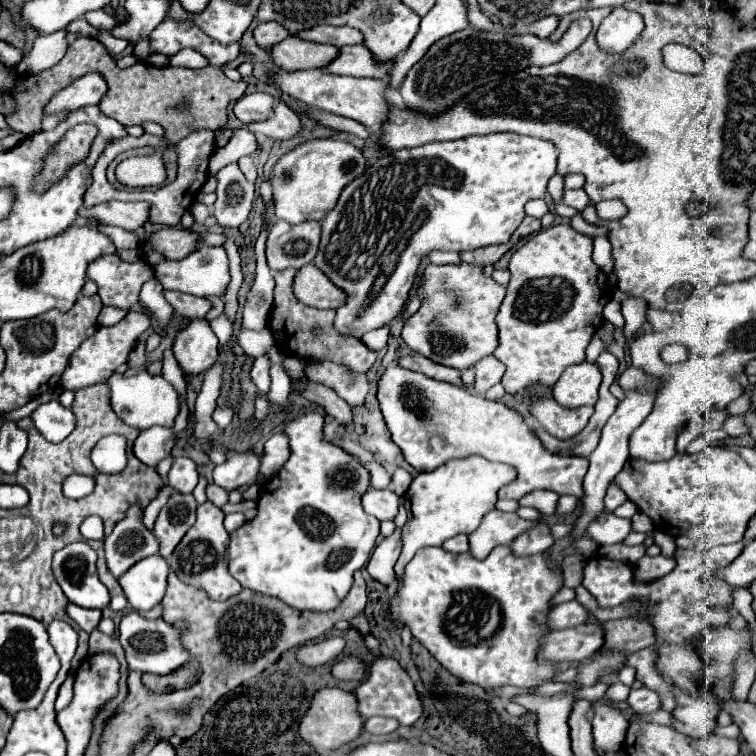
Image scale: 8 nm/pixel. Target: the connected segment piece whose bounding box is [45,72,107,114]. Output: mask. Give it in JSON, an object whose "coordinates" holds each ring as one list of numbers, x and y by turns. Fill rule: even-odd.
{"coordinates":[[89,72,83,78,75,80,69,88,59,90,53,100,47,104,45,114,53,114,59,110,77,110,83,106,99,104,101,96,105,96,107,84,99,72]]}

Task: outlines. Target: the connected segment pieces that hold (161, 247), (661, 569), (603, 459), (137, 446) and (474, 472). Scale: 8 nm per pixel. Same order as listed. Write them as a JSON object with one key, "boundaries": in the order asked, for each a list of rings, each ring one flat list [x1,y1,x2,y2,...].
{"boundaries":[[[163,228,149,236,153,248,163,254,167,260,181,260,195,252,201,244,201,236,185,228]],[[643,556,635,568,633,568,633,576,637,580,637,584,647,584,653,580,659,580,661,576,671,572,671,558,663,558,663,556]],[[625,390,625,398,617,404,617,410,607,420,607,424,603,428,603,434,601,434,601,440,599,440,599,446,589,456,589,472,585,476,585,496,581,498,583,514,575,522,575,532,577,534,583,534,587,530,587,524,603,512,605,490,607,490,609,482,613,480,613,476,617,476,617,472,621,472,621,468,625,466,625,460,629,460,629,448,627,448,629,446,629,436,649,416,649,412,653,408,653,402,655,402,655,396,641,394,639,390]],[[153,426,143,430,135,444,133,444,133,452,135,456,147,464,147,466,157,466,163,458,167,458,173,450,175,442,173,442,173,430,165,428,165,426]],[[481,456,449,460,431,472,421,472,405,494,405,508,409,520,403,528,403,552,395,564,395,584,401,582,405,564,419,548,441,546,457,534,471,534,479,528,485,514,495,508,497,490,515,480,515,470,507,464,489,462]]]}

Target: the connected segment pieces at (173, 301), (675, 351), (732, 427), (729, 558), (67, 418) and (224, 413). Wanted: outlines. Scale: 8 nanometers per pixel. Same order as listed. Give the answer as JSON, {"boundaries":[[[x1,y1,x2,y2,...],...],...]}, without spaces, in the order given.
{"boundaries":[[[167,290,165,298,167,298,167,302,173,306,173,310,177,314,183,314,183,316,187,316,191,320,193,318,205,318,207,312,211,310,211,302,205,300,205,298,187,296,187,294,173,292,173,290]],[[669,344,663,348,661,352,661,358,667,362,667,364,673,364,673,362,681,362,687,358,687,350,681,346,681,344]],[[729,416,723,425,724,430,729,436,736,437,748,433,744,416]],[[735,542,735,544,729,544,729,546,715,546,715,548,711,548,707,552,707,556,713,562,717,562,719,566,727,566,727,564,731,564,741,554,743,548,745,548,743,542]],[[57,400,37,406,37,410,31,414,37,430,49,440,49,442,61,442,75,430,75,414,71,408,61,406]],[[217,408,213,413,213,420,221,428,225,428,227,424,231,424,231,418,233,418,233,410,231,408]]]}

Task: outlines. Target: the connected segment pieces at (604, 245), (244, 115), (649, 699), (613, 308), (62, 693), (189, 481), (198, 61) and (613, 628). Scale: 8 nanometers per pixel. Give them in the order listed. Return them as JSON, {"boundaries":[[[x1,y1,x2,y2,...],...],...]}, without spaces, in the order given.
{"boundaries":[[[591,236,593,240,593,260,595,264,605,272,613,274,613,256,611,256,611,244,605,236]],[[253,92,253,94,245,94,235,104,233,112,243,124,251,124,251,122,267,120,273,114,275,104,277,104,275,96,271,96,267,92]],[[639,688,639,690,631,690,631,694,625,700,629,704,629,708,633,710,633,714,649,714,659,710,661,706,661,698,659,694,655,694,649,688]],[[611,300,611,302,605,306,605,320,609,320,609,322,611,322,613,326,617,326,617,328,623,328,625,320,623,320,623,314,621,314,621,306,619,306,619,302]],[[69,674,67,676,67,680,61,684,61,688,59,688,59,696,57,696,57,702,55,702,55,710,59,712,59,710,63,710,69,702,71,702,71,698,73,698,73,676]],[[175,458,167,476,167,484,177,492,193,492,197,478,197,464,191,458]],[[183,50,183,52,177,52,173,58,171,58,171,66,185,66,185,68,203,68,207,66,207,58,203,58,203,54,195,52,195,50]],[[635,616,603,622,603,630,605,630,605,648,625,650,625,654,633,654,635,650,655,644,653,624,649,624,649,620,635,620]]]}

